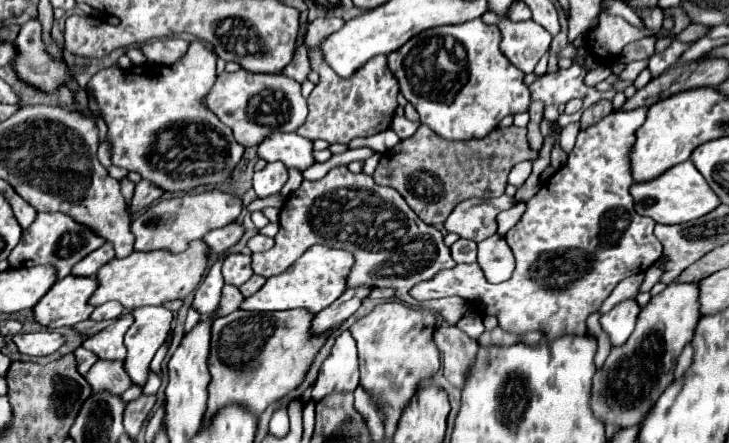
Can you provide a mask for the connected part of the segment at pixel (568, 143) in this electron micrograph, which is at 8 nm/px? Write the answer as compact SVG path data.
M572 122L568 124L564 130L562 130L562 136L560 136L560 148L564 148L564 152L570 152L574 148L574 142L576 142L576 134L580 132L580 124L578 122Z

